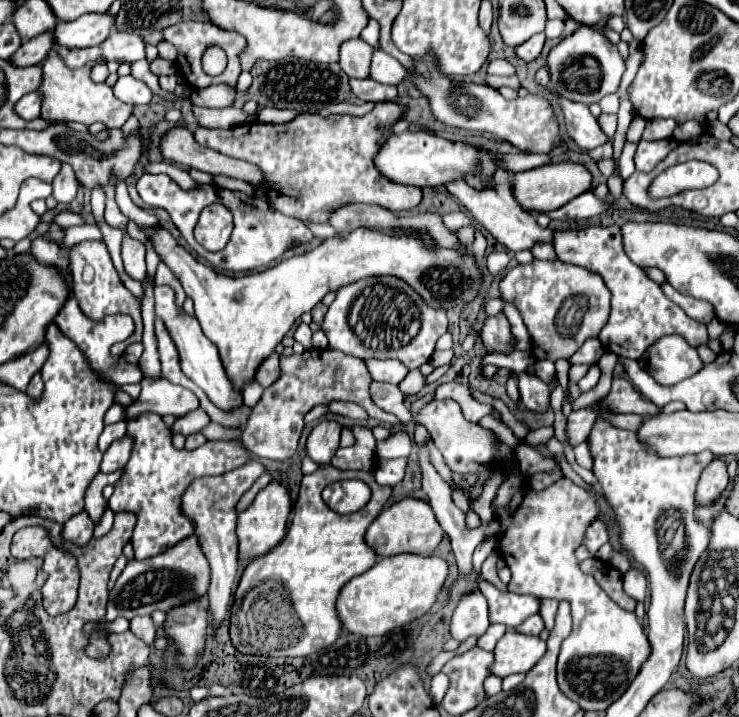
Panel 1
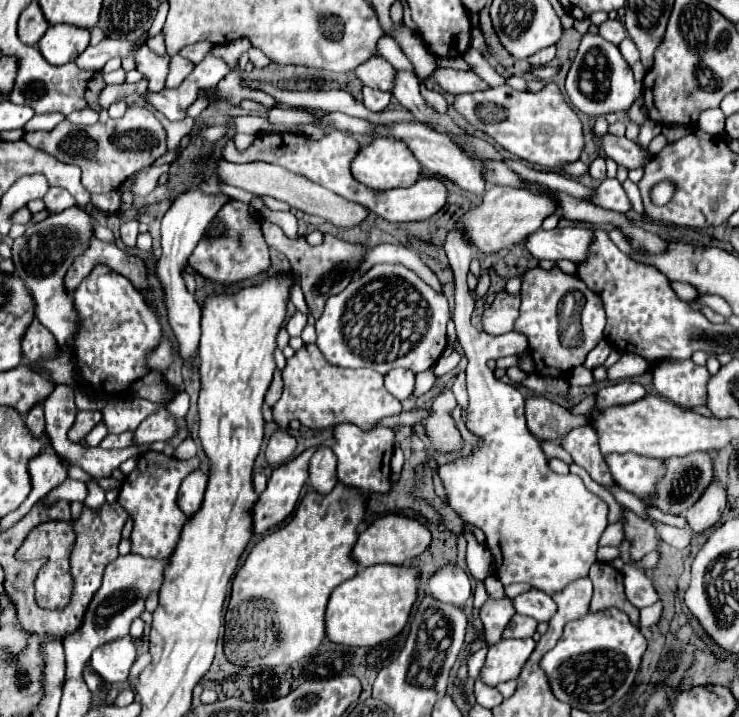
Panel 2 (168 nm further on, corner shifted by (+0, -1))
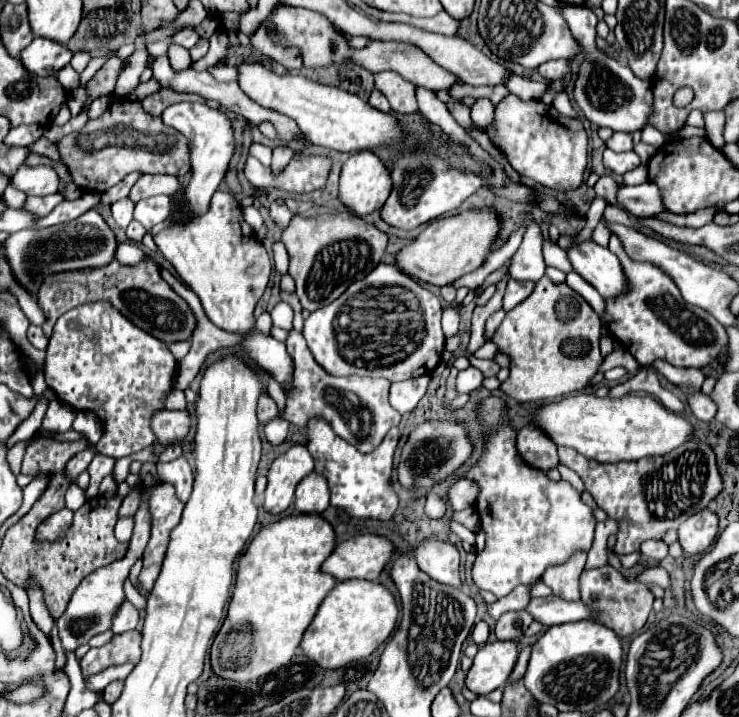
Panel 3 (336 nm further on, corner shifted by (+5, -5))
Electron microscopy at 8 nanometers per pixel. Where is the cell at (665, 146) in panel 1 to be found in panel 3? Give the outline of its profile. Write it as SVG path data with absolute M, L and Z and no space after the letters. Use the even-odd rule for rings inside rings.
M605 149L605 153L603 153L603 163L605 163L607 169L611 169L611 171L617 173L617 175L625 175L627 171L631 171L631 169L635 169L635 167L641 165L641 161L639 161L639 157L637 157L635 151L615 153L615 151L611 151L611 149Z

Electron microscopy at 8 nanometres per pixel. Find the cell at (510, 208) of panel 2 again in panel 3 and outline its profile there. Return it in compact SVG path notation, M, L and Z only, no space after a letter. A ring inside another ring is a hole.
M489 209L463 211L455 217L435 219L419 233L419 237L413 243L405 245L395 255L393 265L399 271L407 273L411 279L417 279L419 283L437 285L437 287L451 285L461 275L471 273L483 265L485 257L489 255L489 251L495 243L499 223L501 223L499 217Z

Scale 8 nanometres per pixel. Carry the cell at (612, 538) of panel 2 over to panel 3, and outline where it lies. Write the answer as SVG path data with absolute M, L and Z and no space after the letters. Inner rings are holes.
M689 437L689 439L691 441L685 441L679 449L673 449L671 453L665 453L663 457L643 457L637 461L619 461L619 463L599 463L599 461L583 457L581 453L577 453L573 449L559 447L561 463L565 467L573 469L583 479L585 491L593 495L598 507L607 513L607 517L617 521L619 531L617 531L615 551L619 555L639 551L639 545L647 539L663 539L663 535L669 529L677 529L687 517L705 509L709 505L709 501L713 501L721 493L723 481L721 481L721 475L717 469L715 451L711 449L711 445L707 445L705 441L701 441L697 437Z

